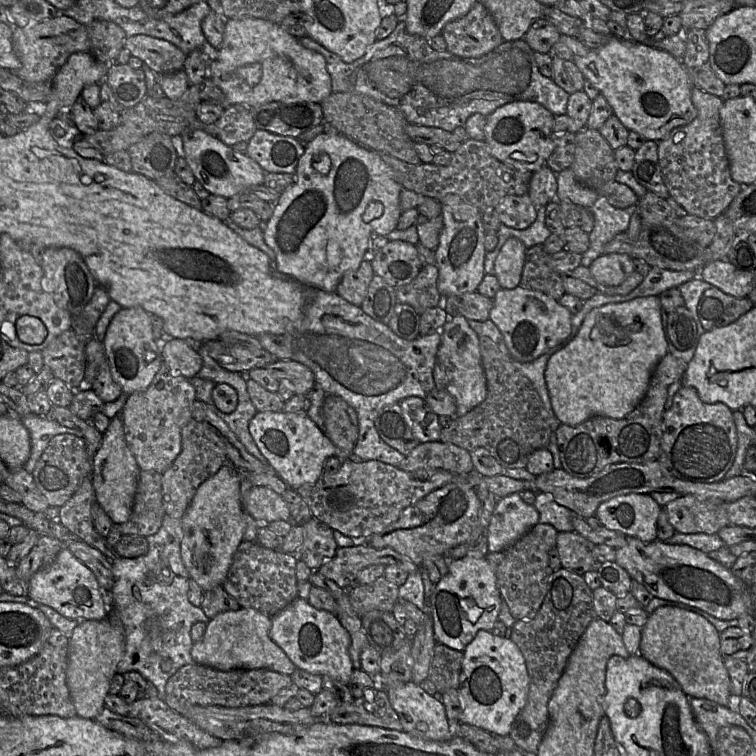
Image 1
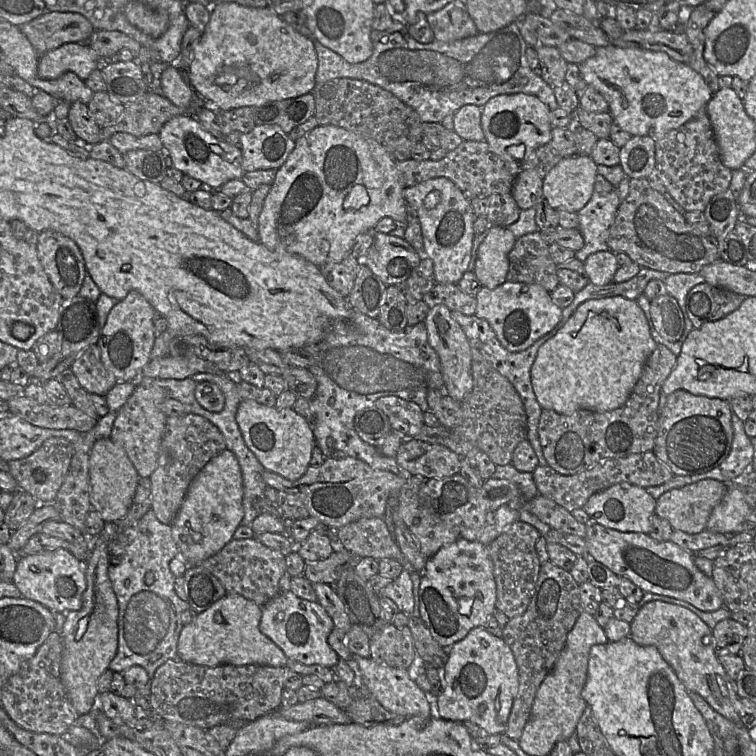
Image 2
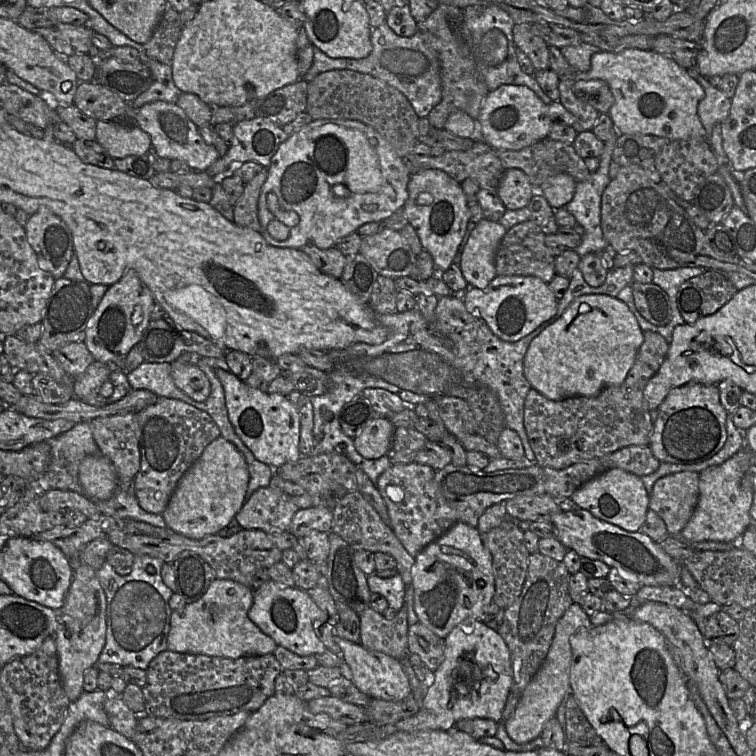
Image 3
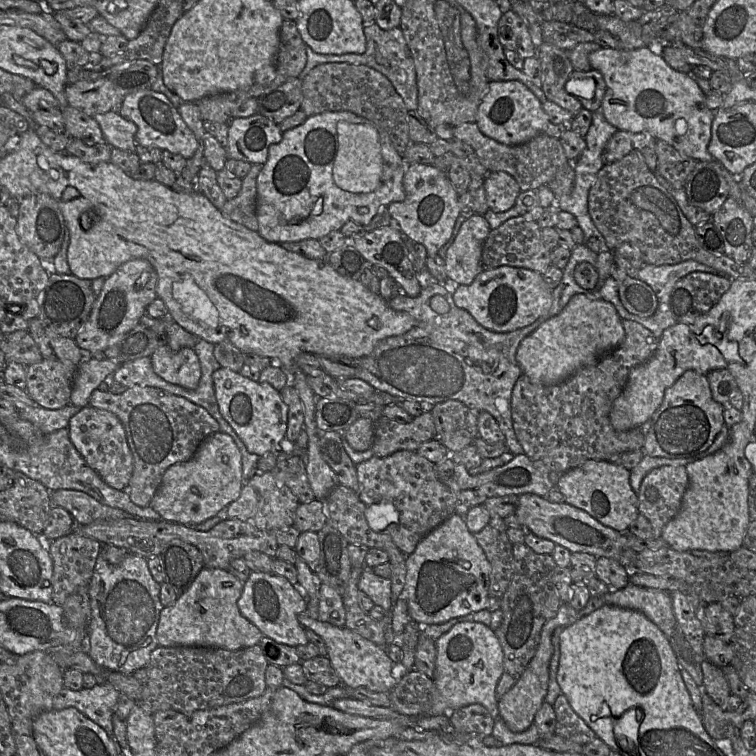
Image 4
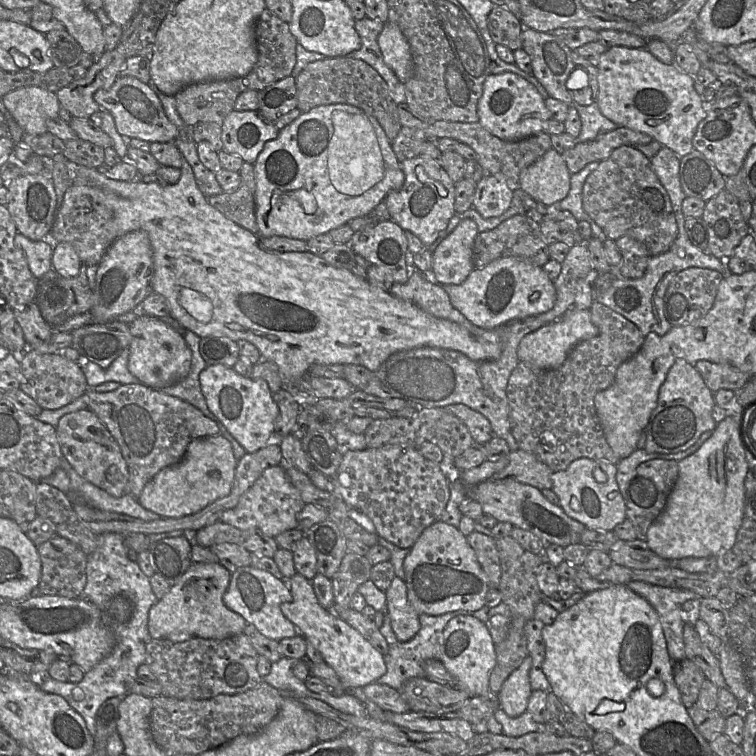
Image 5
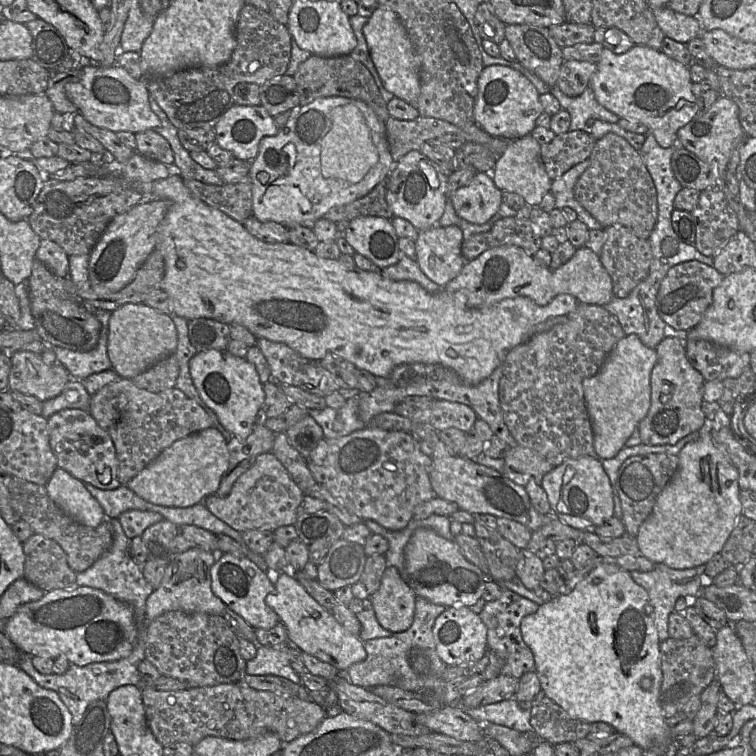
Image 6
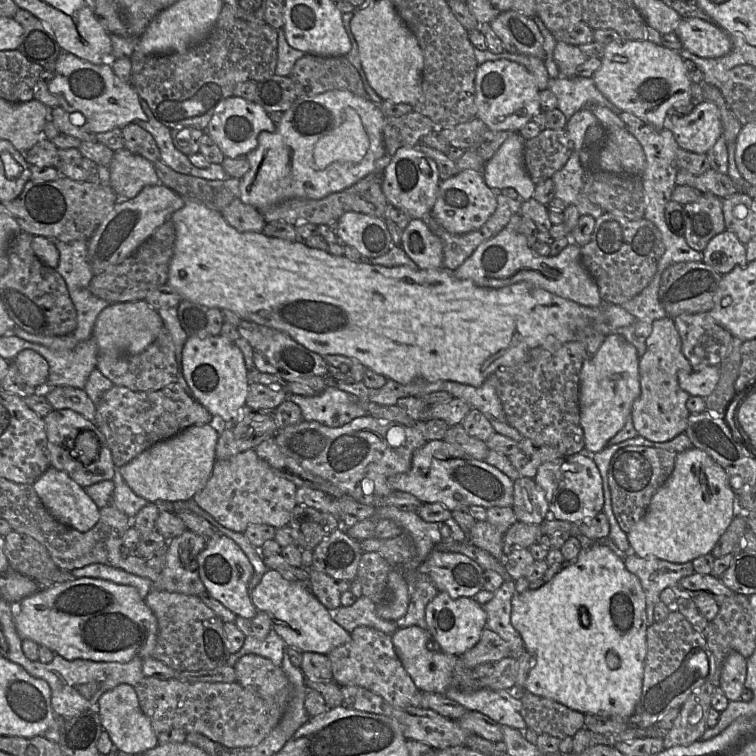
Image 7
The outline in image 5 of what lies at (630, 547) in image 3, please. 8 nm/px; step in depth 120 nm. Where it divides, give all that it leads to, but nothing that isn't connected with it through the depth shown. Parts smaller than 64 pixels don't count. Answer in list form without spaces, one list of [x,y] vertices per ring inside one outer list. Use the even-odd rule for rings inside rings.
[[[512,479],[484,481],[469,488],[467,495],[481,505],[484,515],[528,530],[546,544],[556,544],[563,548],[577,544],[581,533],[586,529],[582,523],[567,516],[559,505],[550,503],[540,490]]]

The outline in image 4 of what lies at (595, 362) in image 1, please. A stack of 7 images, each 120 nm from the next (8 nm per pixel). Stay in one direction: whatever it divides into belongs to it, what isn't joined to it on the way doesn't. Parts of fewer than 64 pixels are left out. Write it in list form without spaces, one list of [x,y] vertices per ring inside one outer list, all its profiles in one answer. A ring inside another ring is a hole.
[[[574,295],[557,316],[544,322],[520,343],[516,359],[522,369],[534,382],[552,385],[568,379],[581,367],[595,362],[601,355],[619,346],[625,338],[625,330],[615,306],[602,299],[590,299],[586,295]]]

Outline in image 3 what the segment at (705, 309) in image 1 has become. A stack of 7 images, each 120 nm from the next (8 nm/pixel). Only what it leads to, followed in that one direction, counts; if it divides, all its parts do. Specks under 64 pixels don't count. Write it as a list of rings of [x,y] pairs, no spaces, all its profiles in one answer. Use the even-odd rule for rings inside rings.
[[[706,270],[681,284],[676,295],[677,308],[686,323],[694,324],[698,319],[716,313],[737,291],[724,274],[716,270]]]

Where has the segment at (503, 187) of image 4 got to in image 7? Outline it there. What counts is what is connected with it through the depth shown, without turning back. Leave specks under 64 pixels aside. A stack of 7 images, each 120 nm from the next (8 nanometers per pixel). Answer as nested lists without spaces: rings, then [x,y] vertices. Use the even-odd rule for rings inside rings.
[[[464,170],[441,181],[430,217],[449,233],[465,234],[481,228],[490,219],[496,208],[496,195],[487,186],[483,175],[473,170]]]

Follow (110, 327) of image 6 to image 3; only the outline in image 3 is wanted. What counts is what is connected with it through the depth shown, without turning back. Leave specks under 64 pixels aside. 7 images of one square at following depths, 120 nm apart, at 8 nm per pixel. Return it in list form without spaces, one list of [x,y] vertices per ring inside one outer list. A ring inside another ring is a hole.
[[[174,361],[171,375],[175,385],[196,401],[205,401],[211,392],[211,384],[204,372],[195,364]]]

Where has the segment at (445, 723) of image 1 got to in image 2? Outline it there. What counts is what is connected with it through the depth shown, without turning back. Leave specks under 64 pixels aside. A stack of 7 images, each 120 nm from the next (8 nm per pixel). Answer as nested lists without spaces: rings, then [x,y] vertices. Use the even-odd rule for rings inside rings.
[[[352,655],[352,659],[358,663],[362,684],[388,711],[406,718],[418,716],[429,719],[431,717],[431,707],[426,694],[411,679],[408,670],[386,666],[375,662],[372,658],[363,658],[358,655]]]

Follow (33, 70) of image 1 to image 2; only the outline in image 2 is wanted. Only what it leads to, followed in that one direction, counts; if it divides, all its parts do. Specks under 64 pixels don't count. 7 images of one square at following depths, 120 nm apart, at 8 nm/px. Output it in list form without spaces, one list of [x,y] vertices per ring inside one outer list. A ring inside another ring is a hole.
[[[46,12],[19,28],[40,56],[67,43],[86,43],[95,31],[89,20],[74,12]]]

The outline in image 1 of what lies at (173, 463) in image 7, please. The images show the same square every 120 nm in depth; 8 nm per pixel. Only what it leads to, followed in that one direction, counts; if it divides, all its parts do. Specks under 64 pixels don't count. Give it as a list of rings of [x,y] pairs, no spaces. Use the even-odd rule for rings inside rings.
[[[228,462],[200,485],[185,515],[181,518],[183,562],[190,577],[203,591],[223,586],[234,554],[244,540],[246,522],[243,512],[239,473],[237,468]]]

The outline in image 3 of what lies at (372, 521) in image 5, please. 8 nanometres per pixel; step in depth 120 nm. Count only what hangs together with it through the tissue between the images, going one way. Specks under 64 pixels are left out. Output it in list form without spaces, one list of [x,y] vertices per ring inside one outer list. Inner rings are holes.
[[[416,462],[392,464],[379,476],[376,487],[387,506],[390,527],[413,557],[459,521],[456,510],[442,495],[435,480],[435,470],[430,466]]]

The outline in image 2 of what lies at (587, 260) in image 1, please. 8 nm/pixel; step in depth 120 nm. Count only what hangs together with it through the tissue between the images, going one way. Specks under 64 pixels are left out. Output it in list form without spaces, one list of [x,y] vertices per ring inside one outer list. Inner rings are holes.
[[[617,188],[611,193],[594,191],[588,203],[577,212],[579,230],[584,240],[582,249],[575,252],[578,260],[584,262],[590,254],[609,250],[609,229],[620,203]]]

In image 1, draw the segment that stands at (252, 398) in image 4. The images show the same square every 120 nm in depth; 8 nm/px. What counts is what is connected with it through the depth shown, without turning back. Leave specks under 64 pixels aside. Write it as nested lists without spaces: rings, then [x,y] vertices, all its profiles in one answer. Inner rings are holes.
[[[257,412],[249,431],[269,465],[292,489],[315,483],[324,473],[325,461],[337,456],[336,446],[305,412]]]

